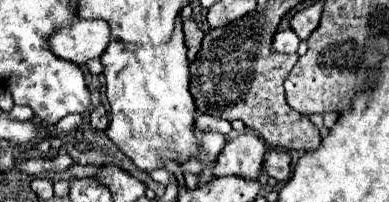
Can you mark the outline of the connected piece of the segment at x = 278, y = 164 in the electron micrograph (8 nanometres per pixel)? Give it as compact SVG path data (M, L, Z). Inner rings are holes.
M267 150L265 154L265 172L267 176L287 182L291 178L291 158L285 150Z

